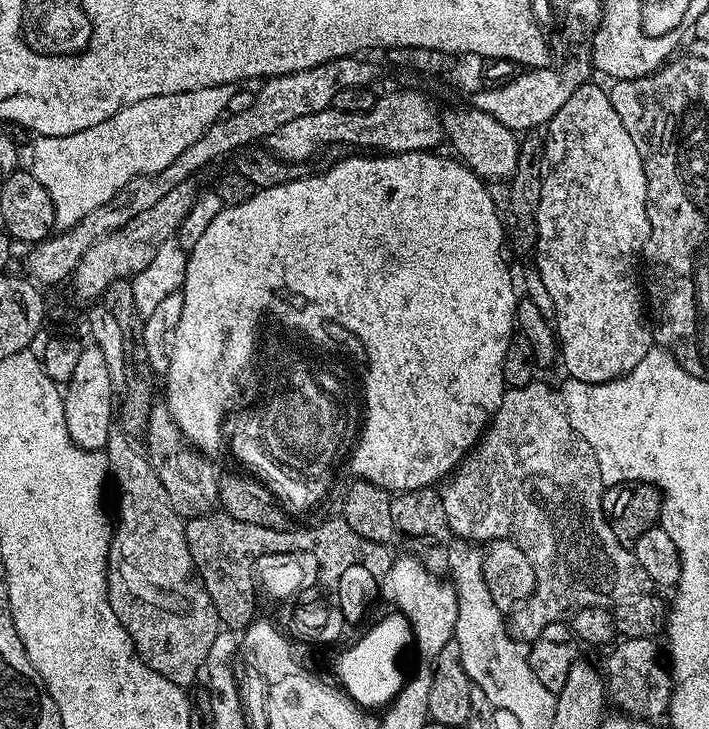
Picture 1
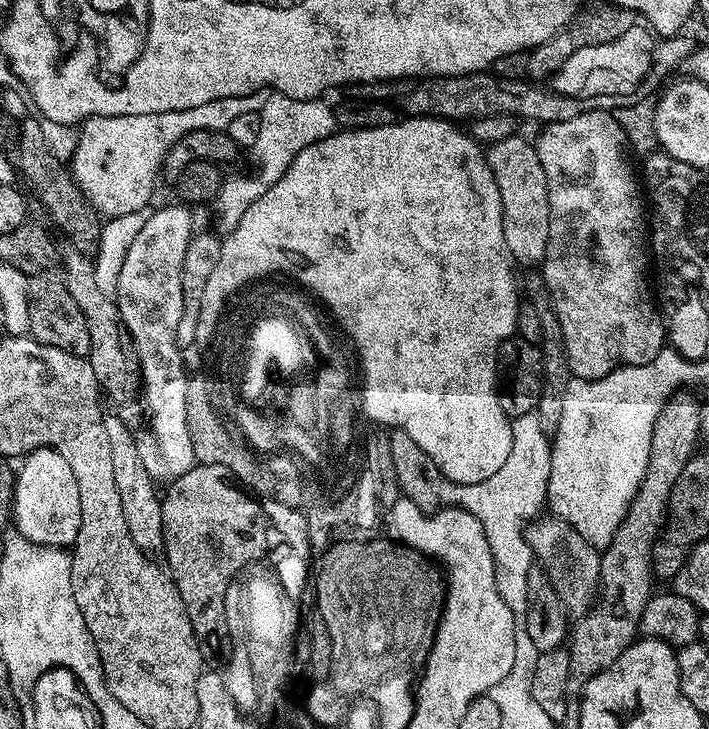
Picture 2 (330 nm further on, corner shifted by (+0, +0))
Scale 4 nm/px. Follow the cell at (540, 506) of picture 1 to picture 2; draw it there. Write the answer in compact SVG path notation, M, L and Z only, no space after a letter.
M559 518L533 519L527 525L526 533L532 555L544 569L564 604L569 617L584 616L593 606L600 587L600 557L597 545L590 543L571 524Z

